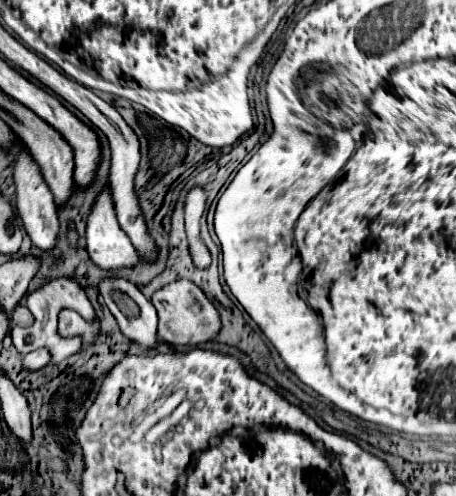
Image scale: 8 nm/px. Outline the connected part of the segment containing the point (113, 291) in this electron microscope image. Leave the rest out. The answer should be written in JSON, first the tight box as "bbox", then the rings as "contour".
{"bbox":[98,277,156,347],"contour":[[[104,277],[98,283],[98,291],[124,335],[146,347],[156,345],[156,309],[132,281],[124,277]]]}

